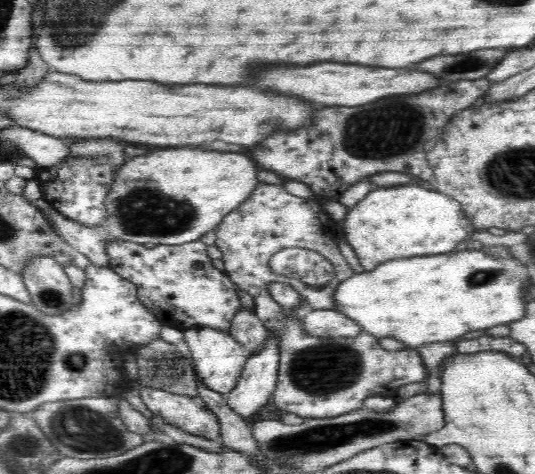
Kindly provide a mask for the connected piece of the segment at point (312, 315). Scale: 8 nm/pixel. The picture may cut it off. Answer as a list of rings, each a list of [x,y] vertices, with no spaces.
[[[313,309],[302,319],[305,331],[315,337],[354,337],[361,326],[339,309]]]

